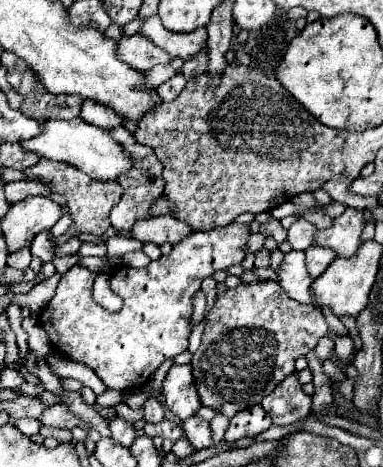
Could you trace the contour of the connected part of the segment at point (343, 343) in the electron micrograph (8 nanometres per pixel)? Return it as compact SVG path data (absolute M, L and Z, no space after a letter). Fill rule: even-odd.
M349 336L335 338L335 352L341 360L349 360L349 364L353 364L353 356L355 356L353 350L355 350L355 346L353 346L353 340Z

